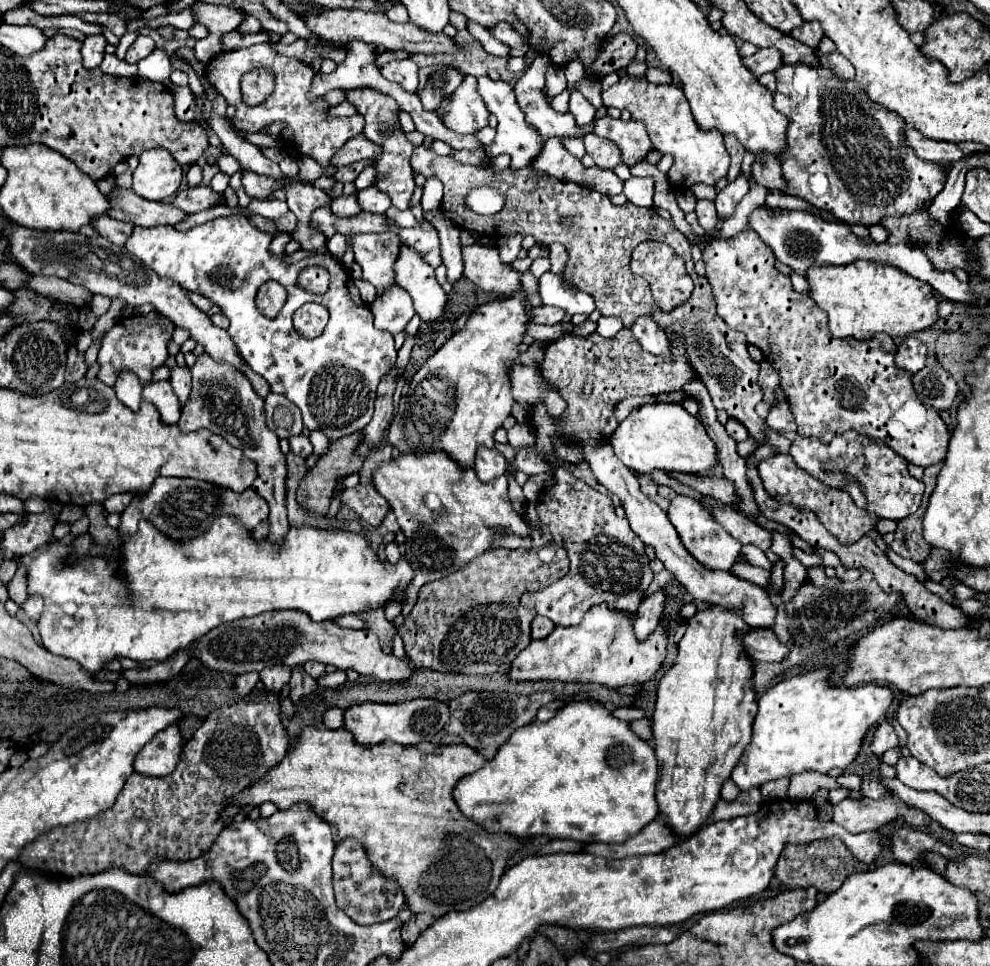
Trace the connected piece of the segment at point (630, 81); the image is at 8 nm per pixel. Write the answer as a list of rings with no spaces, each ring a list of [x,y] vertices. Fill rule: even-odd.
[[[619,72],[619,74],[621,74],[621,80],[602,92],[603,104],[606,107],[629,110],[633,120],[645,124],[649,138],[653,142],[653,148],[659,150],[661,154],[673,154],[675,162],[667,172],[669,186],[681,188],[681,190],[689,190],[693,184],[715,186],[721,178],[727,176],[729,154],[723,146],[723,136],[715,130],[711,132],[699,130],[697,122],[693,120],[689,102],[679,86],[675,84],[657,86],[657,84],[649,84],[643,76],[629,78],[625,72]]]

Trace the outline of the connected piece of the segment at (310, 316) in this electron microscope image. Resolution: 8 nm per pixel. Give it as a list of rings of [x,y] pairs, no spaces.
[[[303,304],[295,316],[293,316],[293,324],[295,330],[303,336],[303,338],[315,338],[323,332],[323,328],[327,326],[327,318],[329,318],[329,310],[323,304]]]

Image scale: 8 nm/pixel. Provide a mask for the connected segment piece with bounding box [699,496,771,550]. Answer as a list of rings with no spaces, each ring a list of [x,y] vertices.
[[[701,496],[699,504],[705,510],[709,510],[709,514],[713,514],[715,522],[719,522],[719,526],[723,524],[723,528],[737,542],[753,544],[753,546],[757,546],[761,550],[769,550],[769,546],[771,546],[771,532],[767,532],[759,524],[755,524],[753,520],[749,520],[747,516],[737,512],[731,504],[715,502],[715,498],[707,498],[707,496]]]

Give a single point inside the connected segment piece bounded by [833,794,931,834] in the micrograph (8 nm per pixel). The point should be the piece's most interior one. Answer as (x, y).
(856, 816)

